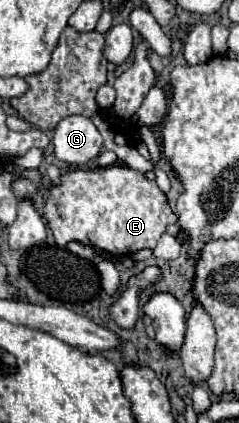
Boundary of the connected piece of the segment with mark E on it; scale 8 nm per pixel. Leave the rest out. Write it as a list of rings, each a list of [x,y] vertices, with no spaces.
[[[110,165],[106,169],[72,169],[62,173],[62,185],[52,185],[46,193],[46,207],[42,213],[60,247],[76,239],[110,255],[130,255],[144,247],[154,249],[166,227],[176,223],[176,215],[168,207],[166,195],[158,189],[158,185],[126,165]]]

